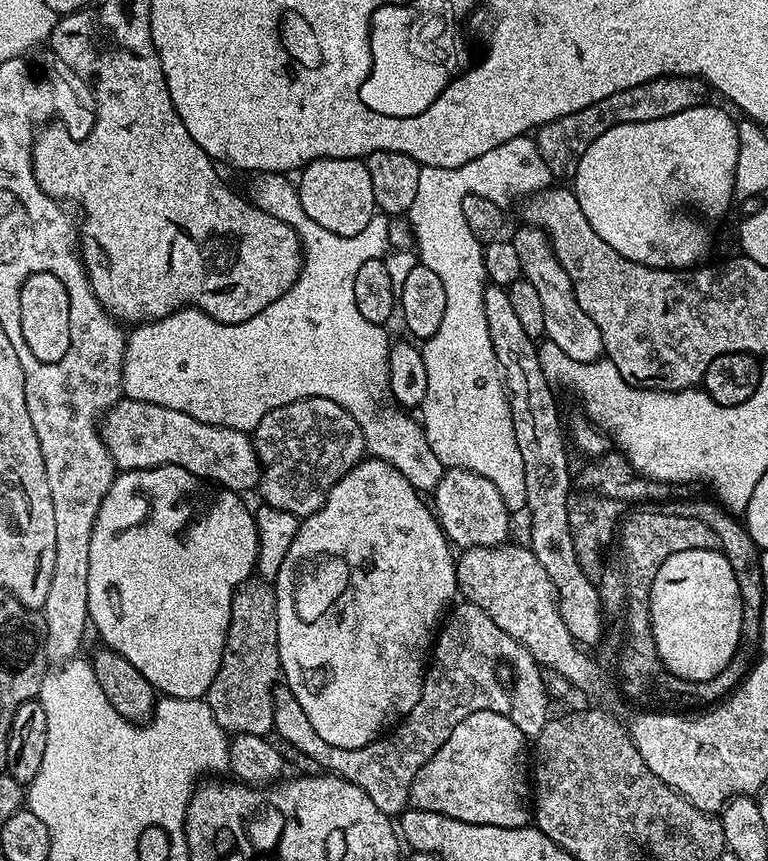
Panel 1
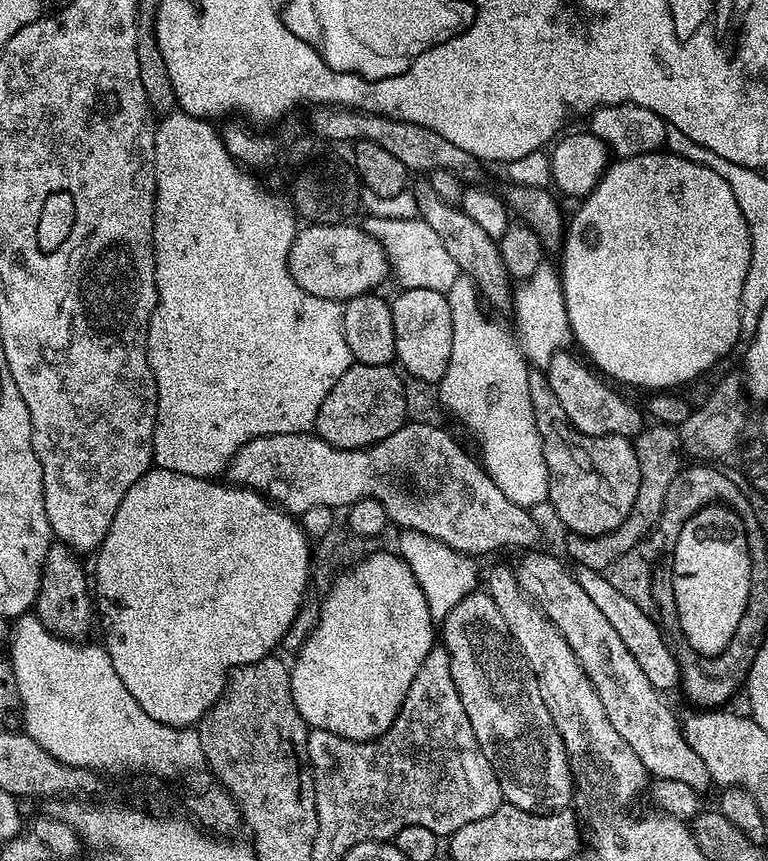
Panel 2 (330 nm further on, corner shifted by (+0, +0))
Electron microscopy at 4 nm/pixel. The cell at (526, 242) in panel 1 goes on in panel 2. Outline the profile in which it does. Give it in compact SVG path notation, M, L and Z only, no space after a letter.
M560 350L548 357L546 375L550 390L554 390L554 398L558 398L568 423L587 436L639 436L646 427L645 413L637 405L636 409L630 401L623 400L615 392L617 389L601 379L583 359L575 360L566 353L567 351Z

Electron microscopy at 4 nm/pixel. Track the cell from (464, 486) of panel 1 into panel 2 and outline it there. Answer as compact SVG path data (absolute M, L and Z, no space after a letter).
M528 550L523 553L520 565L514 571L522 590L558 626L562 638L574 650L574 658L586 670L586 678L598 690L598 699L606 710L614 730L638 754L638 762L647 770L649 777L656 780L686 782L691 788L704 790L713 783L706 762L686 742L681 721L668 709L661 693L652 685L650 678L642 674L642 666L634 662L634 654L626 650L626 642L618 635L618 630L610 626L602 610L590 602L586 590L576 581L575 575L556 556L541 550Z

